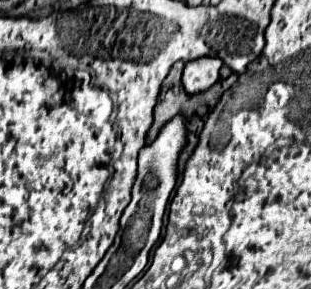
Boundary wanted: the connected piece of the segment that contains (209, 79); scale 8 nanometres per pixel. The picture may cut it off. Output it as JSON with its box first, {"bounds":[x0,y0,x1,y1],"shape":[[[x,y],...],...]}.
{"bounds":[182,56,222,94],"shape":[[[214,56],[190,60],[184,66],[184,74],[182,74],[182,84],[184,84],[186,92],[198,94],[198,92],[208,90],[214,82],[218,82],[220,68],[222,68],[222,60],[214,58]]]}

